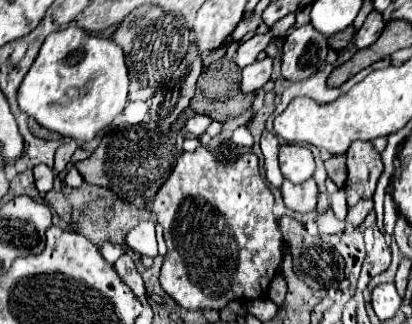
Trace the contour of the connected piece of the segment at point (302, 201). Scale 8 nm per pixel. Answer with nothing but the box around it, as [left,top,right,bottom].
[280,177,318,213]

